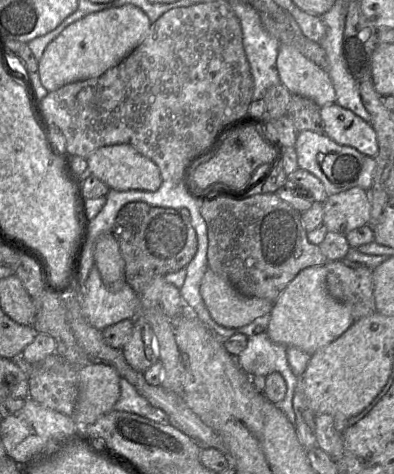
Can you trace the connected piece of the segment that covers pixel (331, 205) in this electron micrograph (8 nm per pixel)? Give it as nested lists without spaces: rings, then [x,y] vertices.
[[[351,187],[328,195],[323,202],[323,224],[328,231],[346,235],[348,232],[370,223],[368,190]]]

